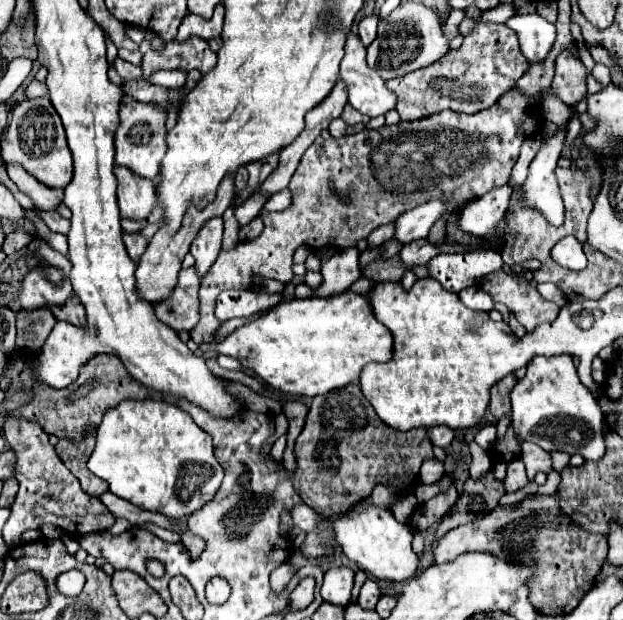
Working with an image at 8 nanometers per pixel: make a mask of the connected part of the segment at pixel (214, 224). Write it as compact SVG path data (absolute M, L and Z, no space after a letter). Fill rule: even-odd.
M215 217L205 221L205 225L197 231L191 243L191 255L197 259L197 273L203 275L215 261L221 251L221 235L223 235L223 219Z

